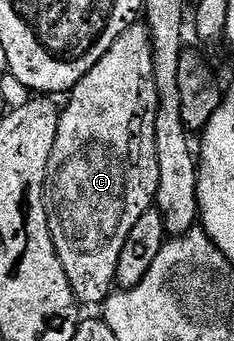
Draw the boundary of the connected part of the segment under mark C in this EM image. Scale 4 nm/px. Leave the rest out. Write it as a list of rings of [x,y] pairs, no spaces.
[[[137,21],[134,25],[130,25],[126,29],[126,33],[122,33],[122,37],[118,37],[118,41],[114,41],[114,45],[110,45],[110,49],[106,49],[106,53],[102,57],[102,61],[98,61],[98,65],[94,65],[94,69],[90,69],[90,73],[86,73],[86,77],[82,77],[82,81],[78,81],[78,85],[73,87],[67,96],[68,104],[63,104],[60,113],[60,124],[58,125],[58,137],[54,137],[54,153],[50,153],[50,161],[48,162],[48,176],[44,182],[44,200],[46,201],[46,213],[48,214],[48,224],[50,225],[50,237],[54,241],[54,249],[58,253],[58,257],[62,261],[62,269],[66,269],[66,277],[70,277],[70,289],[74,289],[77,300],[81,304],[96,303],[103,304],[104,300],[112,294],[116,281],[116,270],[118,269],[118,257],[122,257],[122,245],[126,245],[126,237],[130,237],[130,229],[134,229],[134,225],[138,222],[138,217],[142,217],[142,213],[153,210],[156,202],[156,194],[158,193],[158,149],[154,145],[154,121],[156,120],[156,106],[158,99],[156,97],[156,86],[154,85],[154,61],[152,60],[152,38],[148,32],[147,22]]]

